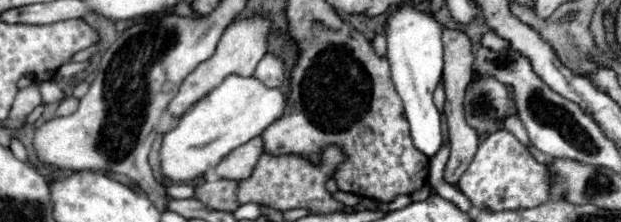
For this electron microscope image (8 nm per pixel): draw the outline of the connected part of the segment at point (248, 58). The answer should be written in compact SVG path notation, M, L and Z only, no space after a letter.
M263 17L239 19L239 21L231 23L231 25L223 31L223 35L221 35L221 39L219 39L219 43L217 43L215 53L213 53L207 61L203 61L201 65L197 65L197 69L191 71L191 73L183 79L183 83L181 83L181 87L179 87L179 91L177 91L177 95L175 95L175 97L169 101L169 105L167 105L167 113L173 115L173 117L179 117L181 113L185 113L185 109L189 109L189 107L191 107L195 101L199 101L205 93L209 93L211 89L215 89L217 85L221 85L221 81L225 81L229 75L251 77L253 71L255 71L255 67L257 67L257 63L263 59L263 55L265 55L265 51L267 51L267 31L269 31L269 21L263 19Z

